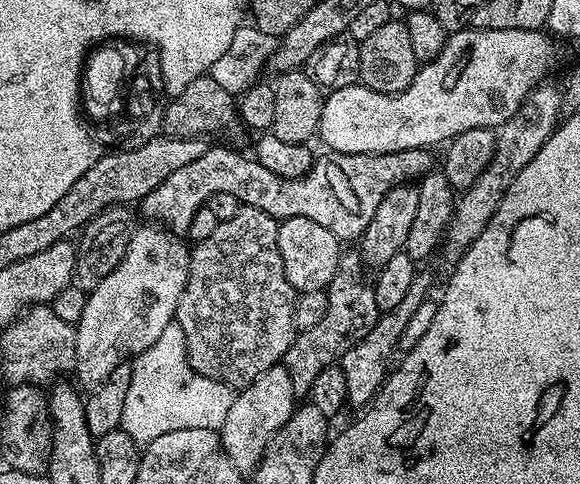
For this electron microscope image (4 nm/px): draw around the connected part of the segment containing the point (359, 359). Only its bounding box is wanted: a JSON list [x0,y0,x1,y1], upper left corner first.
[341,270,431,410]

